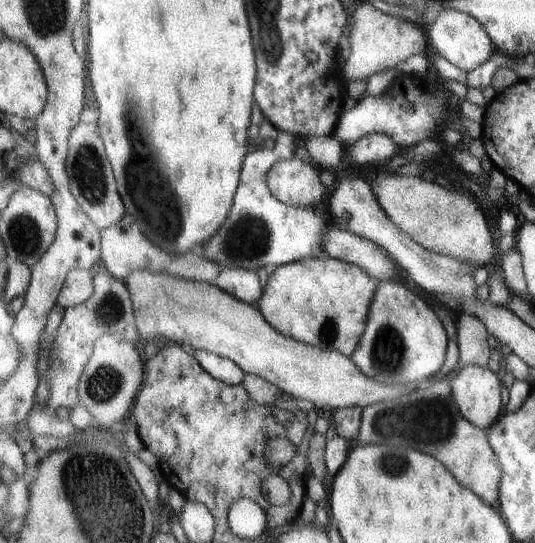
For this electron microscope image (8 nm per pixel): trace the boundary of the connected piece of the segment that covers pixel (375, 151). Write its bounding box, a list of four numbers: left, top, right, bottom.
[347,134,398,166]

